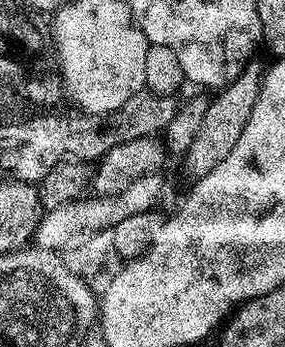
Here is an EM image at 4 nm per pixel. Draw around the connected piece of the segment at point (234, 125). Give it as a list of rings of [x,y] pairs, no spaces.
[[[255,61],[248,62],[245,70],[232,83],[222,88],[215,100],[212,98],[208,102],[205,117],[201,117],[201,125],[185,152],[187,171],[191,177],[208,175],[217,165],[221,165],[221,161],[225,161],[233,145],[237,145],[237,137],[241,137],[241,129],[245,127],[251,107],[257,101],[260,78],[261,67]]]

